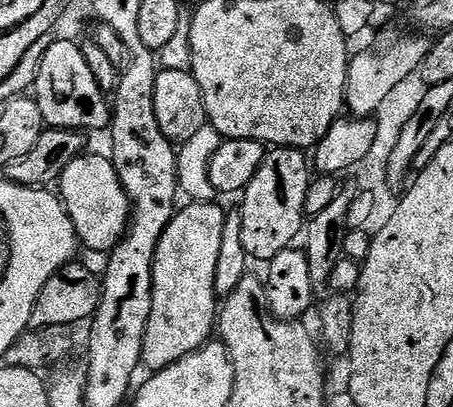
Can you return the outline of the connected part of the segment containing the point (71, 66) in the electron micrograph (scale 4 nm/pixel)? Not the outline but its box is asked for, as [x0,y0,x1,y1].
[32,39,111,134]

